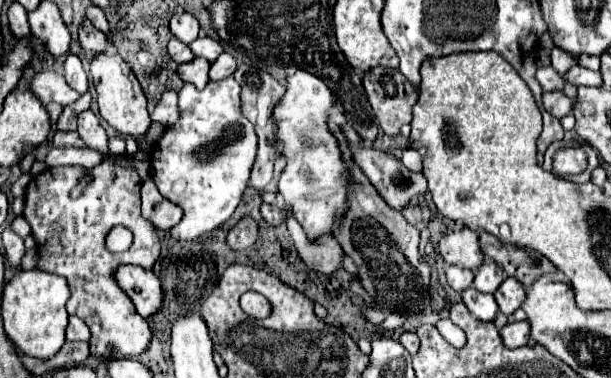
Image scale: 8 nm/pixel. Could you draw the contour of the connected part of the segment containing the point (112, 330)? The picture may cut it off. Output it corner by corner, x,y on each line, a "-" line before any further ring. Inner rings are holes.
112,153
92,169
80,165
50,167
26,187
26,207
22,217
30,223
38,247
36,269
56,273
68,281
72,297
68,299
66,309
90,327
90,353
100,359
138,355
146,349
152,337
146,319
136,313
132,301
112,279
112,271
118,265
132,263
152,269
160,255
156,229
140,215
140,187
142,179
138,171
132,165
120,165
-
84,175
90,175
90,183
78,199
70,199
70,191
-
114,225
124,225
134,233
134,243
126,253
110,253
104,247
104,237

